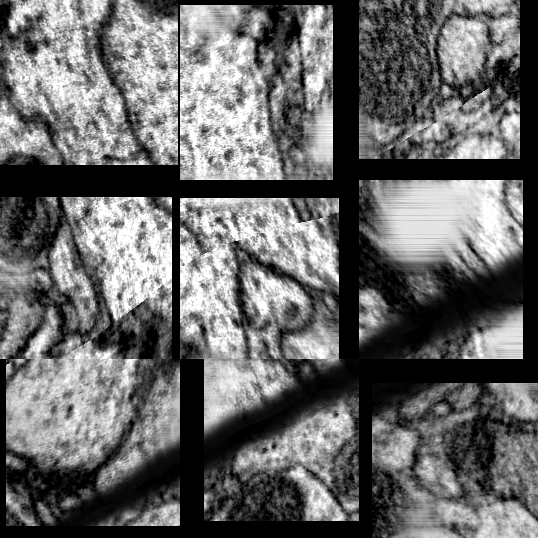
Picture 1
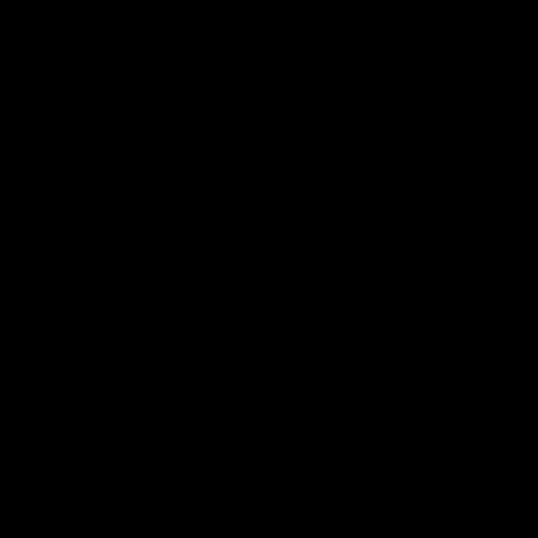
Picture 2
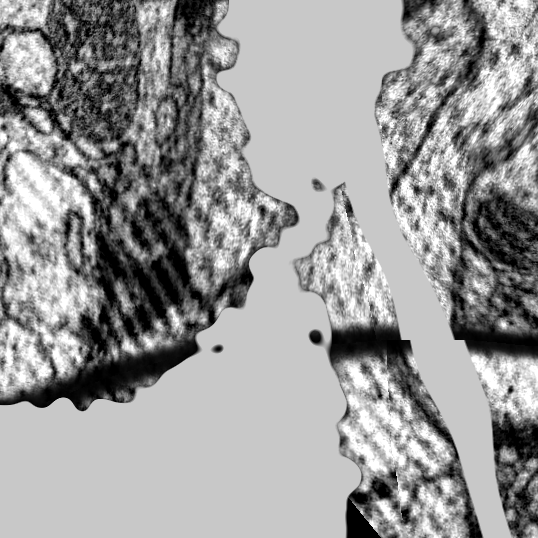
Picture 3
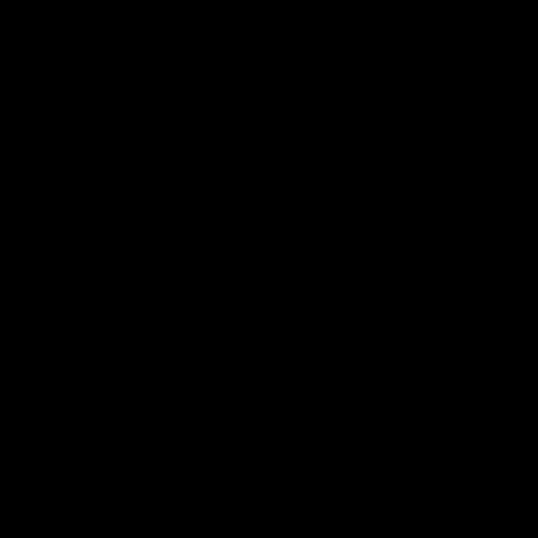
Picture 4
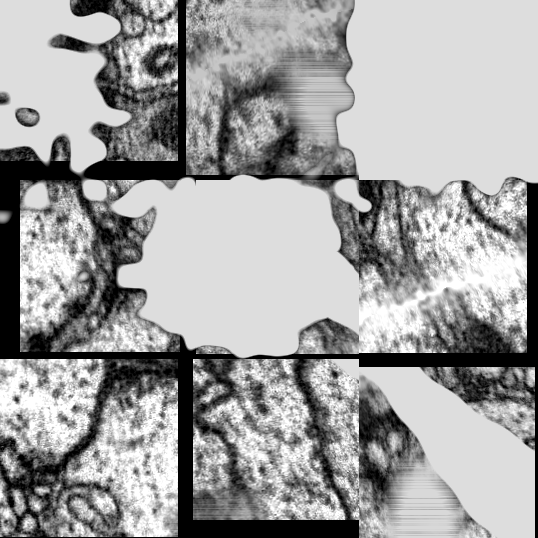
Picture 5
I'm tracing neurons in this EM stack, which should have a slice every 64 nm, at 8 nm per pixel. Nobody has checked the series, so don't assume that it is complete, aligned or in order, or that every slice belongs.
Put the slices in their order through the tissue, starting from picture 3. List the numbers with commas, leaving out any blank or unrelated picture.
3, 1, 5

